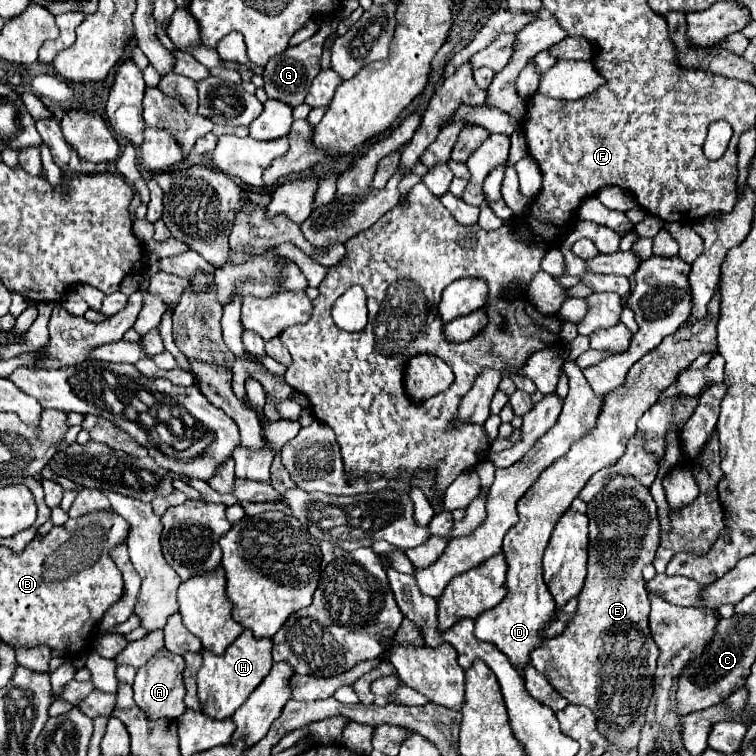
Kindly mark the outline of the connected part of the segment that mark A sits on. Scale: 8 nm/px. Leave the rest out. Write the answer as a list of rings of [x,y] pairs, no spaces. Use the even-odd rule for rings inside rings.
[[[158,652],[154,654],[138,672],[136,672],[136,680],[132,684],[134,688],[134,700],[136,704],[146,712],[146,716],[150,720],[160,720],[160,718],[178,718],[186,712],[184,706],[184,696],[186,696],[186,688],[184,688],[184,680],[182,680],[182,672],[178,668],[178,662],[170,658],[172,654],[168,652]]]

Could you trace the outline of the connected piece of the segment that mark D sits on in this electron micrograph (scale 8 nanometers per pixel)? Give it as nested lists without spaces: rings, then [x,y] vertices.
[[[714,298],[718,302],[712,302],[708,306],[708,314],[690,324],[676,330],[676,334],[668,336],[656,352],[648,352],[644,360],[638,360],[626,374],[626,380],[620,388],[614,388],[608,392],[602,412],[598,416],[596,428],[578,440],[570,452],[562,458],[558,458],[552,466],[548,466],[538,480],[532,484],[532,488],[526,492],[524,498],[518,502],[518,524],[508,530],[504,536],[504,558],[508,564],[506,574],[506,598],[490,608],[488,612],[482,612],[480,618],[476,618],[476,638],[494,644],[502,654],[508,656],[510,664],[518,668],[520,672],[526,670],[530,664],[530,652],[540,648],[544,642],[544,628],[554,620],[556,606],[552,600],[552,594],[548,592],[548,586],[542,578],[542,554],[548,546],[550,534],[558,522],[558,518],[570,508],[572,500],[578,496],[578,492],[586,486],[592,474],[602,470],[604,466],[614,464],[626,450],[628,440],[636,434],[636,422],[640,416],[656,402],[658,392],[668,388],[674,380],[678,370],[686,368],[694,358],[702,352],[712,354],[716,350],[716,324],[720,316],[720,298]]]

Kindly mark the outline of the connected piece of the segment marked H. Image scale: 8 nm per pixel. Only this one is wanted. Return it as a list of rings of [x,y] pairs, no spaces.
[[[244,630],[234,644],[222,656],[212,652],[202,652],[204,664],[198,672],[198,698],[202,704],[202,712],[214,720],[230,718],[244,700],[254,692],[254,688],[268,676],[272,668],[272,640],[256,640],[252,632]]]

